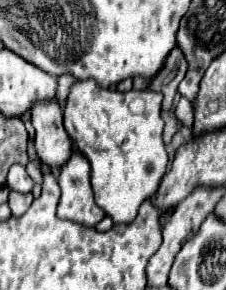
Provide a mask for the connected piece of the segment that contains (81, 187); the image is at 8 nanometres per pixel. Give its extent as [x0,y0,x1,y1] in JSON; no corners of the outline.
[57,153,103,227]

